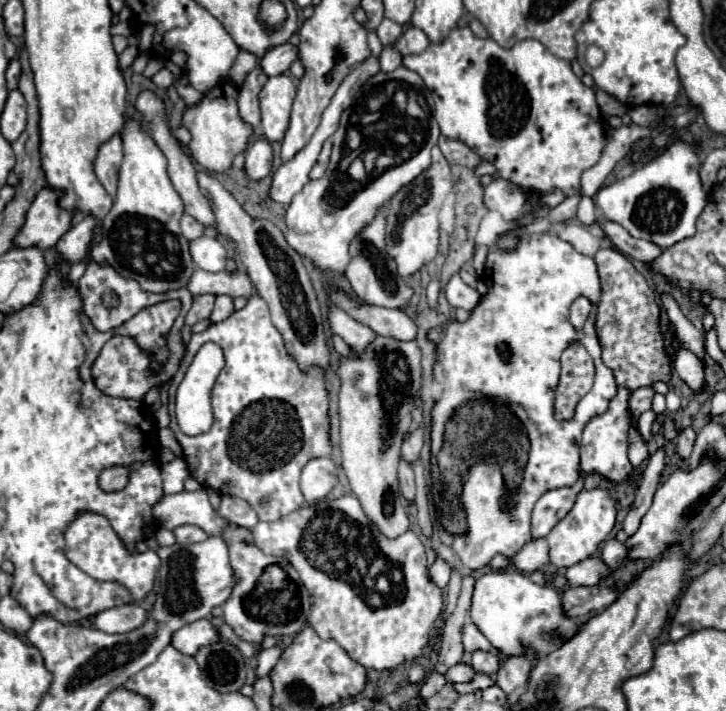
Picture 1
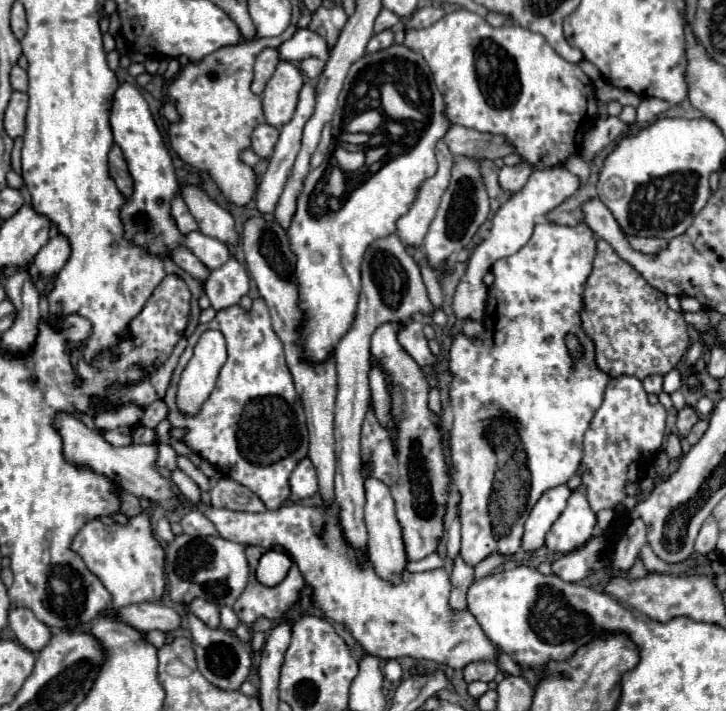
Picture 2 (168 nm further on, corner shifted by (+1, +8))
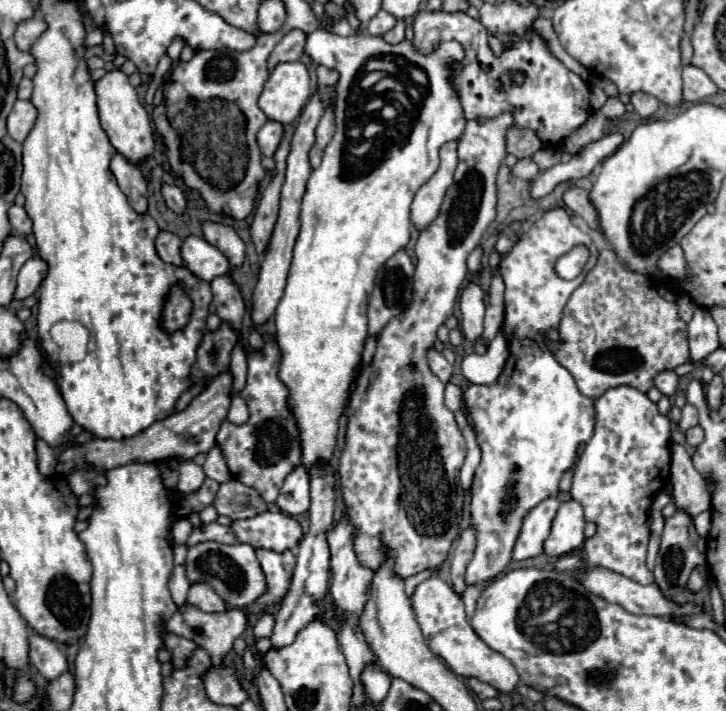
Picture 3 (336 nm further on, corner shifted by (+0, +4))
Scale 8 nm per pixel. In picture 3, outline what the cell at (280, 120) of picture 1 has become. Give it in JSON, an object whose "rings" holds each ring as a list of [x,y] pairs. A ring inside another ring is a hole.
{"rings":[[[301,61],[279,63],[259,97],[261,111],[279,123],[295,123],[311,97],[309,71]]]}

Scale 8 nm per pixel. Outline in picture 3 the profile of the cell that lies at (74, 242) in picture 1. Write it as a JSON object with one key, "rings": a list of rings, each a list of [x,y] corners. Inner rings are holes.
{"rings":[[[35,255],[31,257],[17,275],[17,287],[15,287],[15,299],[27,299],[33,295],[41,283],[41,277],[45,277],[45,263]]]}

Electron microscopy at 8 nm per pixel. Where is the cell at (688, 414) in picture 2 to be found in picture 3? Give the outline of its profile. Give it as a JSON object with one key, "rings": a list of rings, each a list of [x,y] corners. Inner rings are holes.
{"rings":[[[687,403],[681,411],[683,411],[683,415],[681,415],[681,421],[679,421],[679,429],[685,433],[689,427],[697,425],[697,409]]]}

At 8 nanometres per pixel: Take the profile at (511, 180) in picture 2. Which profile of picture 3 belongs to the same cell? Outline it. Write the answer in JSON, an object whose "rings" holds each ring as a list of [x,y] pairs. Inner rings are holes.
{"rings":[[[523,157],[523,159],[519,159],[519,161],[515,163],[513,173],[515,173],[515,177],[517,177],[517,179],[531,181],[531,179],[539,173],[539,167],[537,167],[537,163],[533,163],[533,159],[531,159],[531,157]]]}

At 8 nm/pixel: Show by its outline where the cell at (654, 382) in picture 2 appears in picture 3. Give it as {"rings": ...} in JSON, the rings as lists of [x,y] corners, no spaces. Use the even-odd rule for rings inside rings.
{"rings":[[[665,371],[665,373],[659,373],[659,375],[655,377],[655,387],[657,387],[663,395],[667,395],[667,397],[675,395],[677,383],[679,383],[679,375],[677,375],[675,371]]]}

